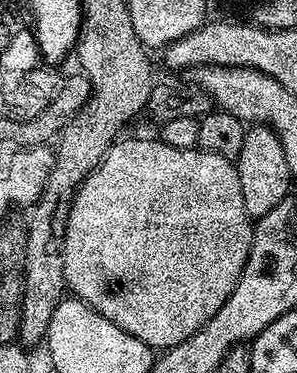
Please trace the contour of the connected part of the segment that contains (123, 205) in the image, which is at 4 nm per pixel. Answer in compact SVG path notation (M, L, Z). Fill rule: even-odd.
M130 137L127 141L119 139L106 152L101 163L87 175L74 196L62 248L66 288L77 300L90 305L97 313L104 315L104 319L112 319L112 323L116 323L120 331L128 331L128 335L136 335L136 339L140 339L140 343L144 343L152 351L165 351L184 343L184 339L196 335L206 326L208 319L212 319L212 315L216 315L216 311L224 307L246 266L246 260L252 248L254 230L252 218L245 211L240 175L231 158L221 157L215 153L203 153L197 147L193 149L168 147L168 143L160 139L154 139L154 141L149 141L146 137Z

